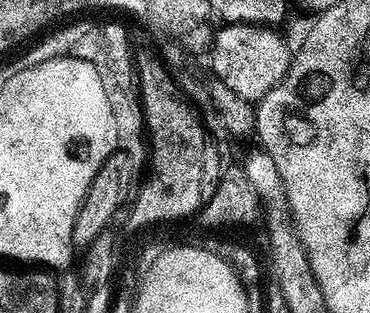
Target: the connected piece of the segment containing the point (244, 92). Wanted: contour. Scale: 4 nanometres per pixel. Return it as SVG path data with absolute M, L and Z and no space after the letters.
M229 24L217 31L212 38L210 57L215 79L220 80L238 98L249 102L258 102L270 90L274 90L288 75L288 68L292 65L293 49L279 36L277 29L272 26L258 24Z

